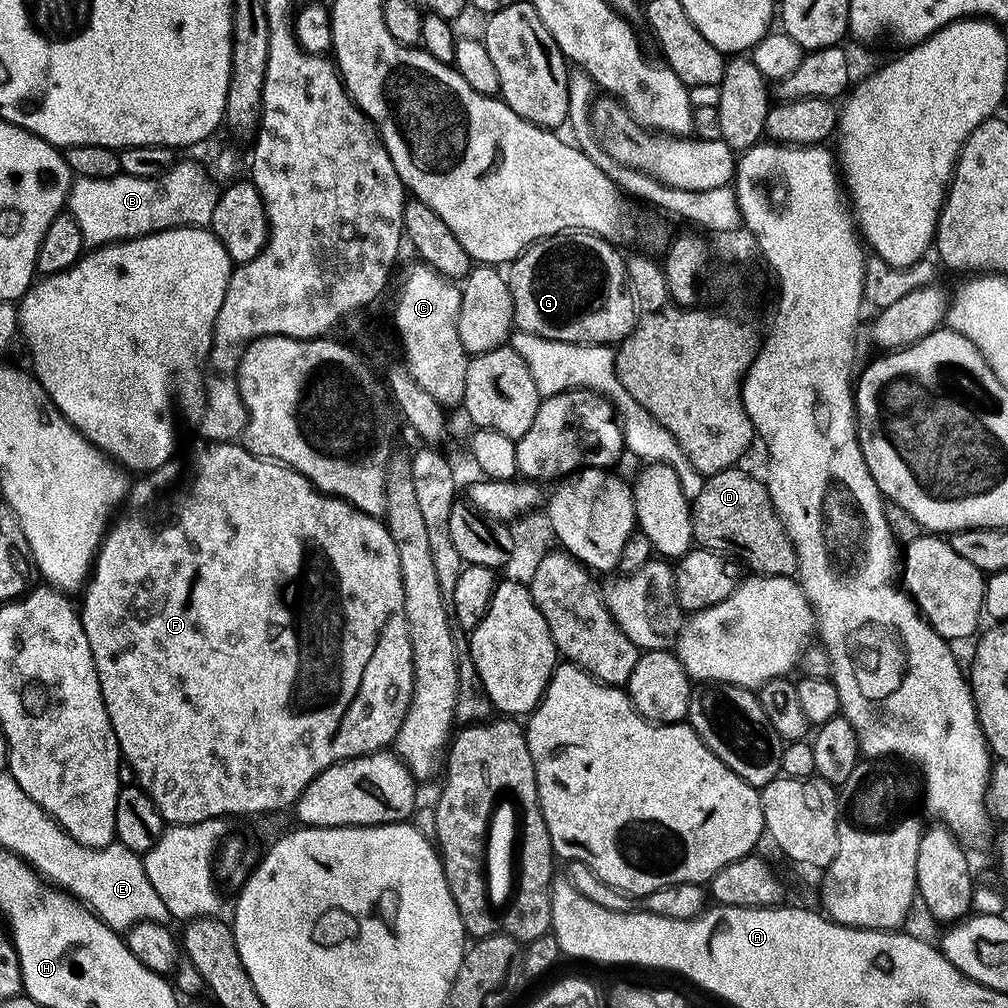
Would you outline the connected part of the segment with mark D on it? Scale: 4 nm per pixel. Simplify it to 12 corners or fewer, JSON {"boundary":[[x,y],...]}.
{"boundary":[[727,468],[690,504],[692,539],[757,576],[800,560],[767,483]]}

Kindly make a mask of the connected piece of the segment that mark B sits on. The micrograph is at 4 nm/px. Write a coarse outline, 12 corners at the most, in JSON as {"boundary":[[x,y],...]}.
{"boundary":[[207,167],[78,176],[66,208],[85,245],[211,225]]}

